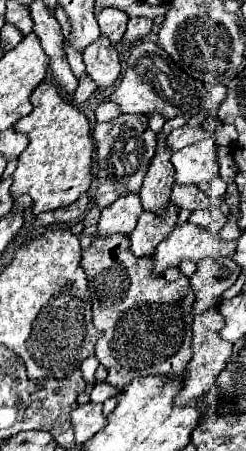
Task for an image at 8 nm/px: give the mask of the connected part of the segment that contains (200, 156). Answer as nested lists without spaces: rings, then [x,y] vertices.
[[[213,137],[193,143],[173,153],[171,163],[175,167],[175,183],[201,185],[219,177],[217,143]]]

